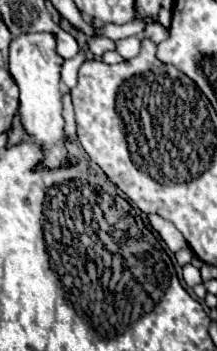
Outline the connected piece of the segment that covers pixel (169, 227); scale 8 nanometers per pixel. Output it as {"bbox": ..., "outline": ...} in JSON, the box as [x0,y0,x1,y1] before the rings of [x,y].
{"bbox":[149,215,187,253],"outline":[[[149,215],[149,221],[151,221],[151,227],[161,235],[161,239],[167,243],[167,247],[173,253],[179,251],[179,249],[183,249],[183,247],[187,247],[185,237],[181,235],[181,231],[173,223],[169,223],[167,219],[163,219],[159,215]]]}

